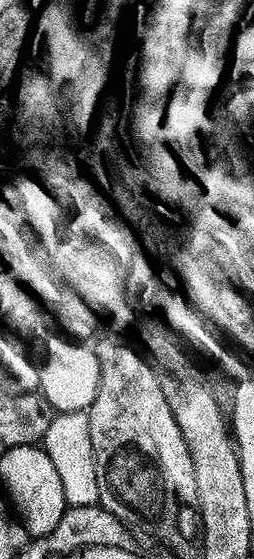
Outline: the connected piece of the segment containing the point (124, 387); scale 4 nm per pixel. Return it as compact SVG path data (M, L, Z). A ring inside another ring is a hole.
M116 342L112 350L100 358L98 392L88 414L94 469L97 476L102 476L102 466L110 458L112 450L134 444L138 450L146 450L154 460L158 460L164 480L170 486L170 494L176 496L178 506L190 520L198 520L194 464L190 460L186 440L182 440L182 432L178 424L174 424L174 416L170 416L166 396L162 396L157 367L137 350L128 342Z

